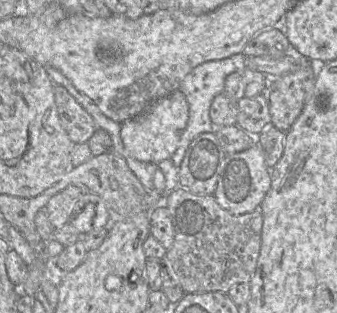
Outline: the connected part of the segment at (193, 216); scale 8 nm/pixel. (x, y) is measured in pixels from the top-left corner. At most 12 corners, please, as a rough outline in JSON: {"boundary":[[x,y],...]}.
{"boundary":[[176,187],[161,264],[184,293],[249,283],[259,209]]}

